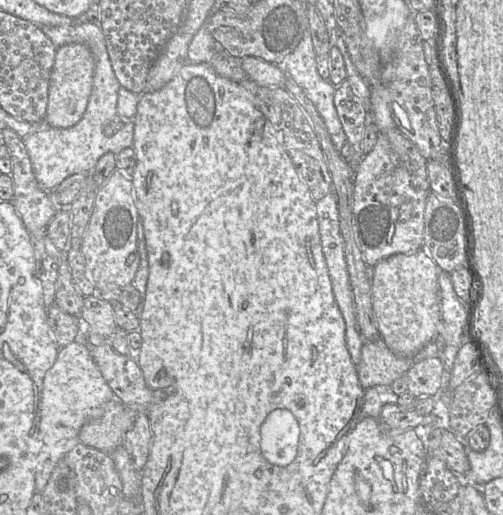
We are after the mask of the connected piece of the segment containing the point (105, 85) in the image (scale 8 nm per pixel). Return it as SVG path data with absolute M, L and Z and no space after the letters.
M87 22L86 25L77 29L45 26L43 30L57 48L73 43L86 45L95 61L92 90L81 120L70 128L58 129L50 126L47 130L38 131L22 138L35 178L39 185L48 192L71 175L91 171L104 154L108 152L118 154L123 149L132 147L135 123L133 119L124 119L125 124L113 136L106 136L103 132L104 127L118 115L117 102L121 85L112 69L100 27Z

